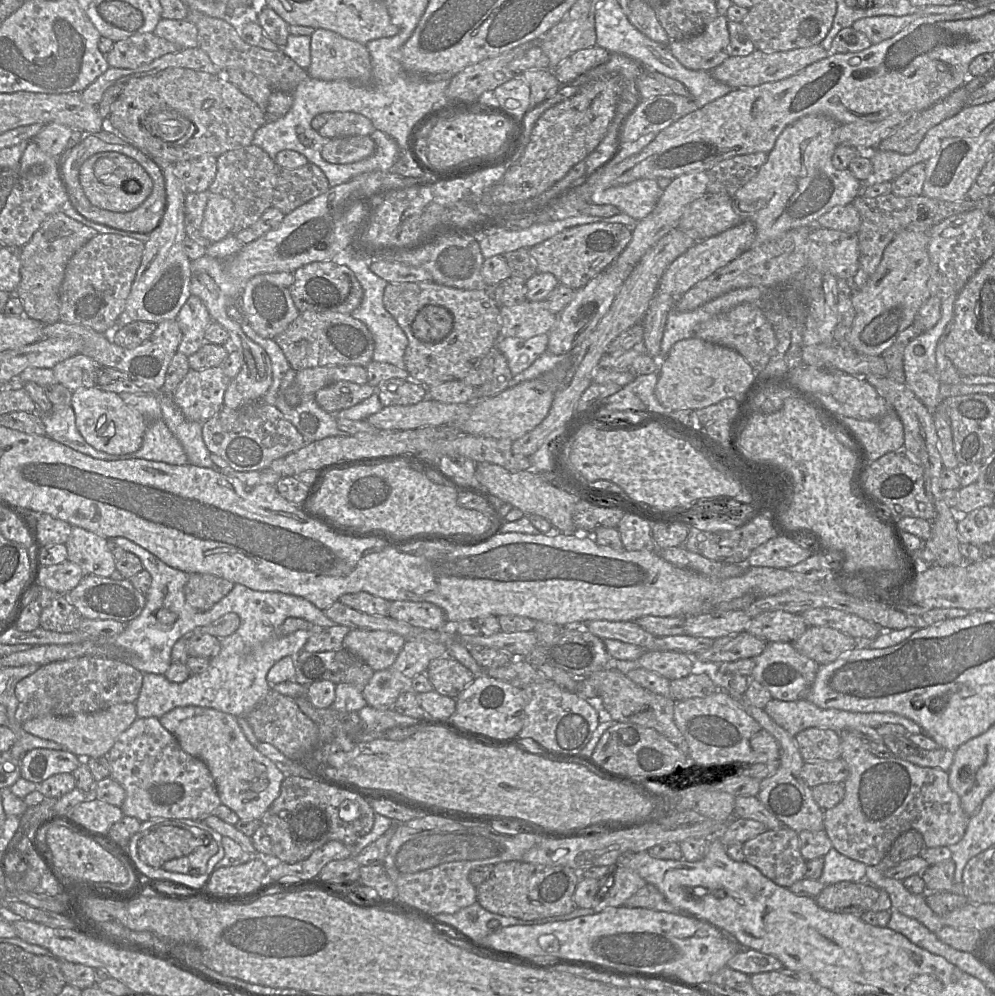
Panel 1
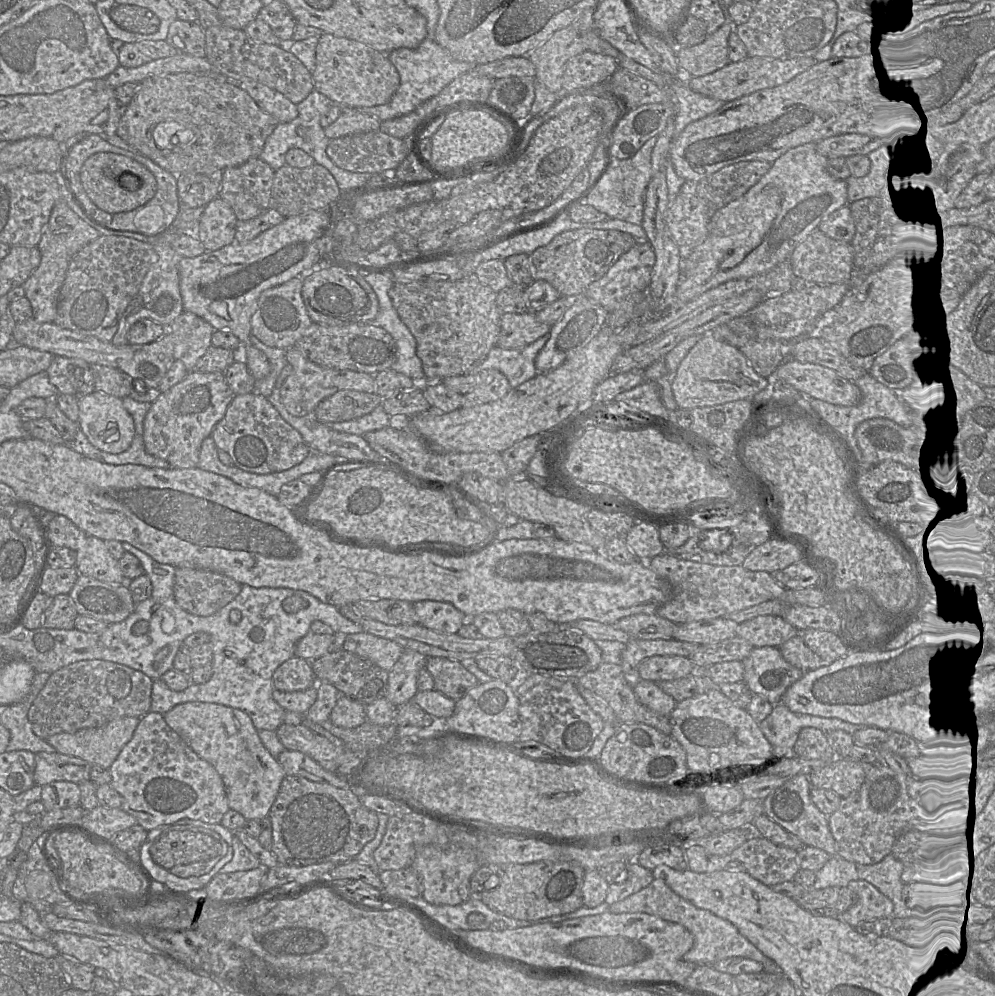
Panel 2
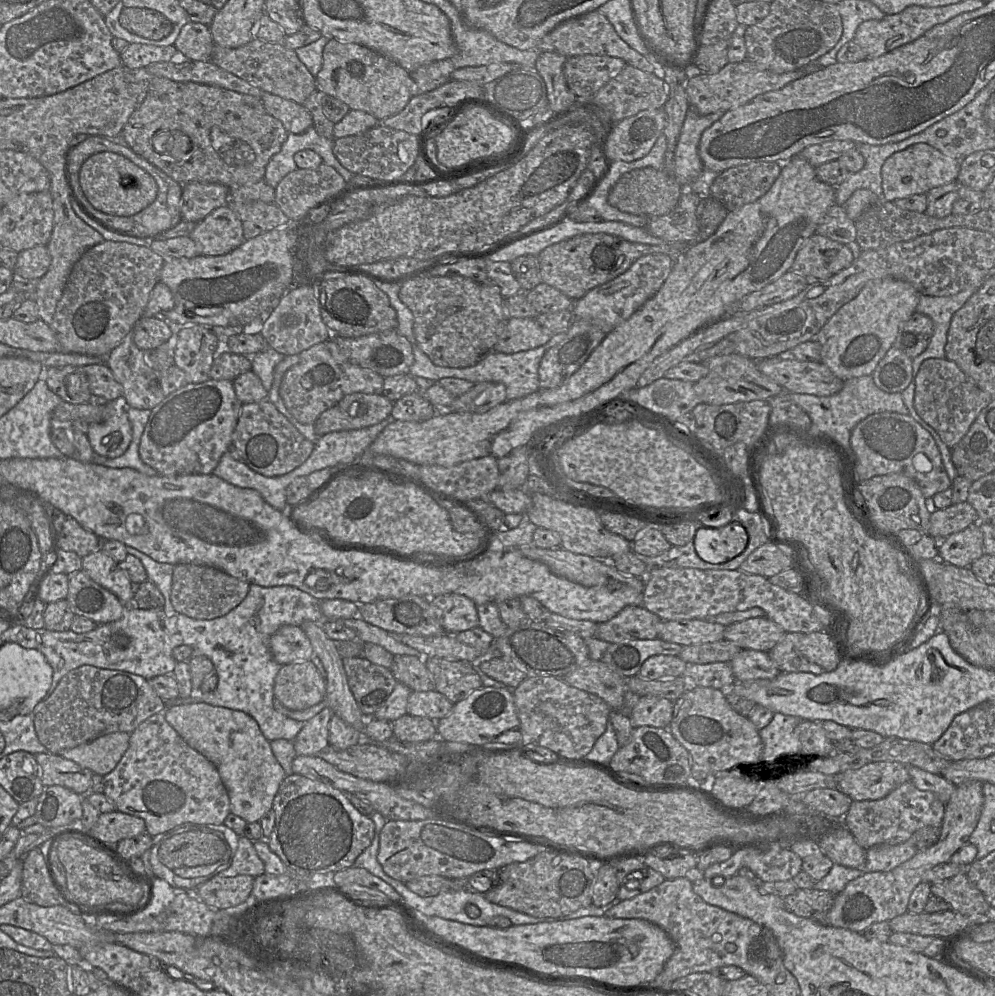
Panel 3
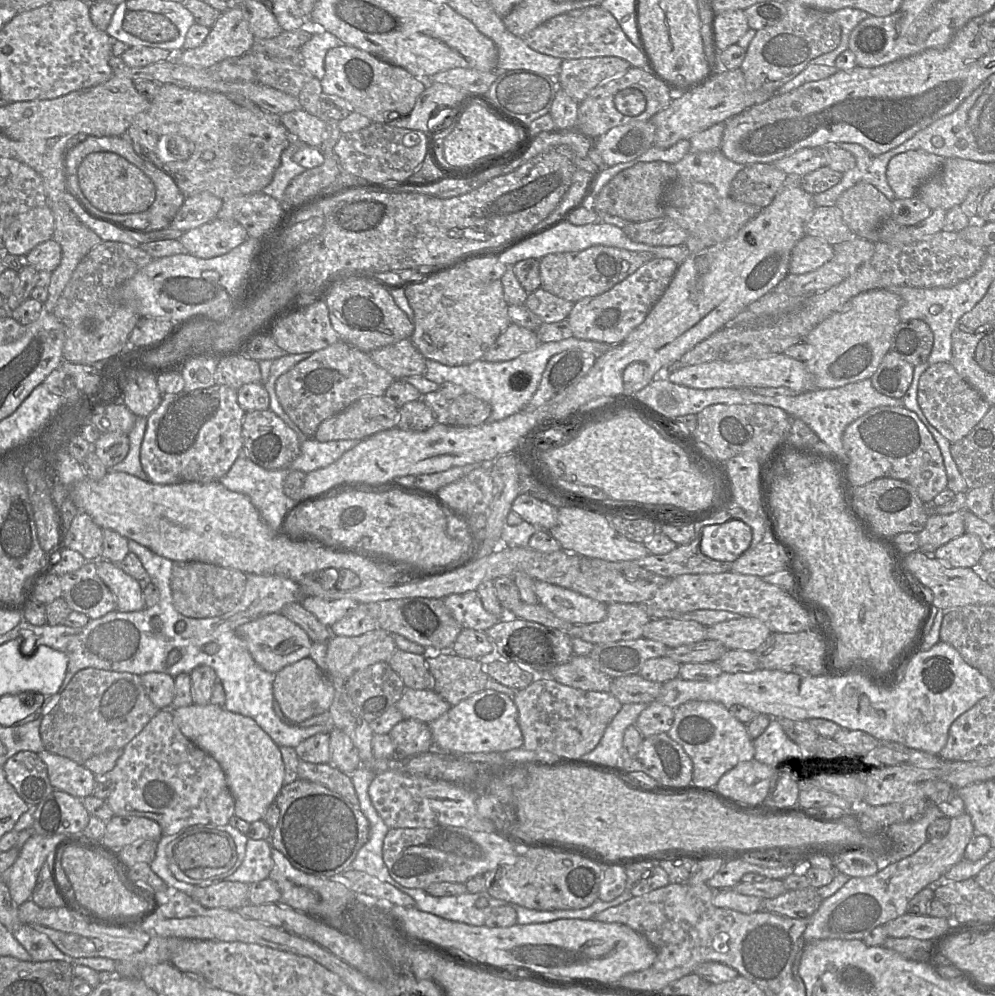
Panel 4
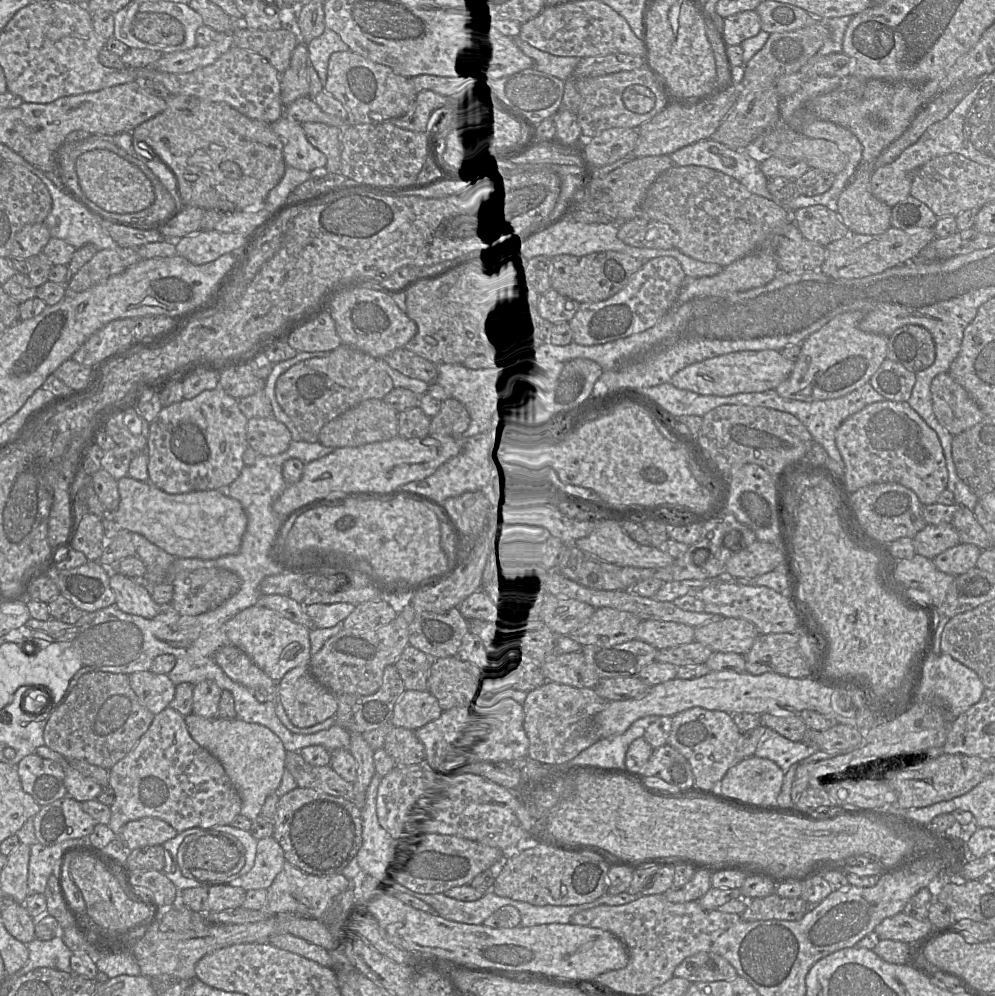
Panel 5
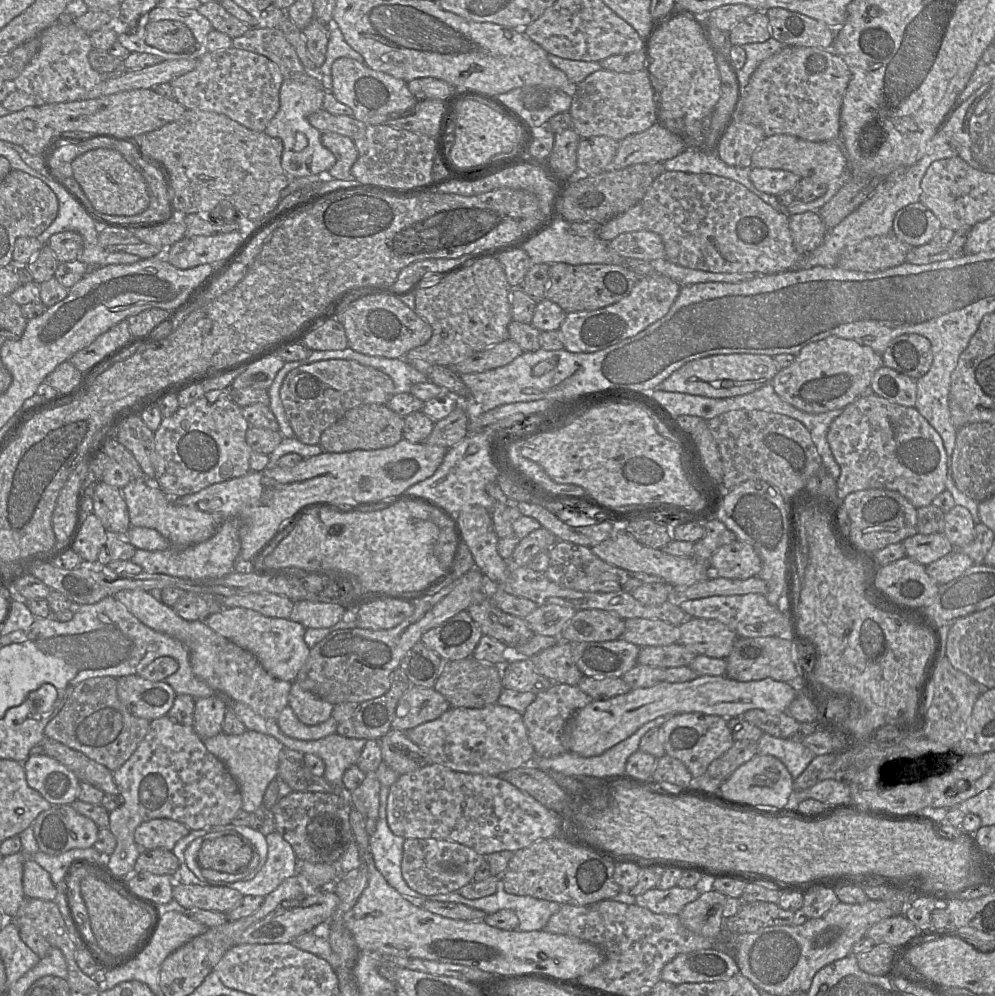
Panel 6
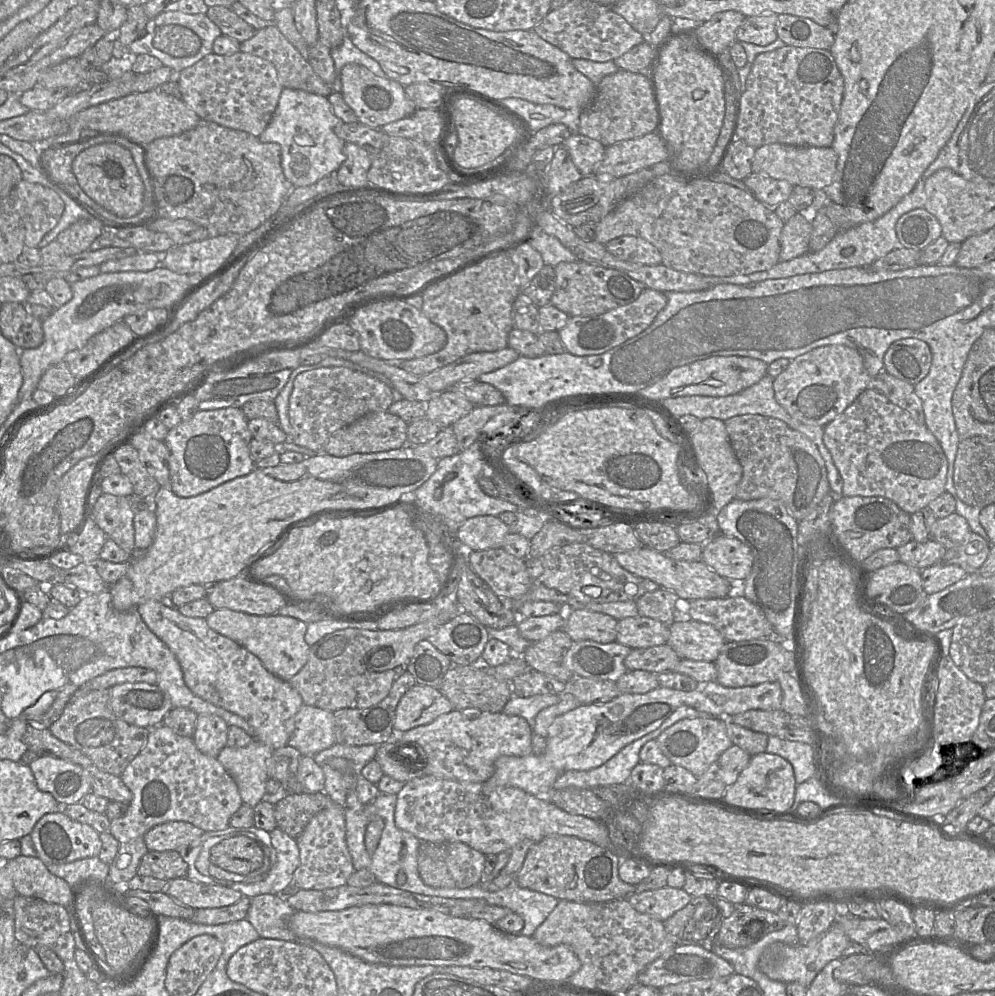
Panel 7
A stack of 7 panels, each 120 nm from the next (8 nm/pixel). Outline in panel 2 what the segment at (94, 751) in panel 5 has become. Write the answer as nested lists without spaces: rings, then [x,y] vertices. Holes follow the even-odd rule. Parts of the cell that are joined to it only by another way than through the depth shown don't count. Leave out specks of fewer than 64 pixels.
[[[82,660],[53,672],[28,710],[33,732],[42,739],[100,727],[123,718],[141,718],[150,711],[153,680],[143,672],[106,660]]]

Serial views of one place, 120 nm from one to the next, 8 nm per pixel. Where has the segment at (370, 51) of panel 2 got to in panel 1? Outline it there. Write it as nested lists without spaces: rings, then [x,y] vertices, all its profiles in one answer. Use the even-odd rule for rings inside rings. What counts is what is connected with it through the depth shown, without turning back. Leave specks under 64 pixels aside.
[[[315,29],[311,35],[311,64],[307,69],[311,78],[334,81],[348,80],[359,85],[372,84],[372,64],[367,47],[359,42],[326,29]]]

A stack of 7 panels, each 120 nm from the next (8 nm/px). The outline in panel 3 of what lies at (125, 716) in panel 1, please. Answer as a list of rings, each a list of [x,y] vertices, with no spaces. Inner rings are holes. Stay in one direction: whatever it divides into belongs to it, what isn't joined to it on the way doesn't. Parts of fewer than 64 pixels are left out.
[[[114,732],[65,750],[61,756],[102,776],[111,772],[129,747],[130,733]]]

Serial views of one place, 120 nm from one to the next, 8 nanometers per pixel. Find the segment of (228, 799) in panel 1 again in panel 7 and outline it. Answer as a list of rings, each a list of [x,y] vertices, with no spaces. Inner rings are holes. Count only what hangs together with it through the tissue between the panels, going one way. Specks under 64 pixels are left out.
[[[255,739],[246,747],[224,747],[217,759],[237,782],[243,803],[256,807],[265,799],[271,747]]]

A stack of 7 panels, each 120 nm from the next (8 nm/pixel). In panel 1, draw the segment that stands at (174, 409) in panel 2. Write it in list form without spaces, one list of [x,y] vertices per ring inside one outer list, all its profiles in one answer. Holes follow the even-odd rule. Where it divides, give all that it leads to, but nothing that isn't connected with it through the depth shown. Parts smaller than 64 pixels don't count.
[[[222,365],[202,370],[190,369],[172,398],[188,420],[203,423],[223,407],[230,381]]]

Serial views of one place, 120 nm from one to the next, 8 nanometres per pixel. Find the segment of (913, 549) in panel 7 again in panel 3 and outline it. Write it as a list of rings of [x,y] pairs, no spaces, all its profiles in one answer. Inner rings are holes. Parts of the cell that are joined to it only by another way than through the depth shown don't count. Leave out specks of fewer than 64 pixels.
[[[965,501],[957,504],[951,504],[944,509],[932,508],[927,532],[921,533],[927,533],[936,540],[942,540],[953,533],[964,530],[973,523],[979,523],[978,514],[972,505],[968,501]]]

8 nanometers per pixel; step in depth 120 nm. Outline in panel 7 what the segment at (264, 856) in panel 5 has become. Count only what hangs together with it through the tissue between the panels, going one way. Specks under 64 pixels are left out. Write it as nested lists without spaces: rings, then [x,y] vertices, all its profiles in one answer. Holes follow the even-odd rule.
[[[278,827],[270,832],[270,839],[277,853],[277,861],[268,875],[259,882],[231,884],[231,888],[240,891],[244,897],[254,898],[262,894],[281,893],[293,881],[294,872],[300,864],[297,840]]]

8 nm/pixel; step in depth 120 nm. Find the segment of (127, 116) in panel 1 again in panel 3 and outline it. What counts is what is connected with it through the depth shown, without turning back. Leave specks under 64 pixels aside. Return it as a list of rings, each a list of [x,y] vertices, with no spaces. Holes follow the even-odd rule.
[[[151,77],[145,99],[132,112],[121,135],[128,147],[137,155],[180,184],[189,182],[220,183],[234,188],[251,185],[264,179],[267,164],[281,150],[288,137],[288,132],[278,119],[266,111],[258,97],[213,85]],[[158,131],[180,131],[186,134],[193,143],[193,151],[185,154],[183,160],[161,155],[153,146],[153,137]]]

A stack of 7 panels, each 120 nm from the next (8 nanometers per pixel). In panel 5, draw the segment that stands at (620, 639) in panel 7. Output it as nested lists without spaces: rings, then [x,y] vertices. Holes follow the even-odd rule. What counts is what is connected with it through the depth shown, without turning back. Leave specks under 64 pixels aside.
[[[641,620],[637,628],[637,639],[657,650],[691,643],[695,627],[672,621]]]

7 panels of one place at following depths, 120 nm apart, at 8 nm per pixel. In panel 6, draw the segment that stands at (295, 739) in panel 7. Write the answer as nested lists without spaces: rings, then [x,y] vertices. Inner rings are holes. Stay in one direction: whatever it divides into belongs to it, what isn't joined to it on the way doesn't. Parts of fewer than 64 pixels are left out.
[[[289,706],[281,711],[277,723],[285,735],[304,741],[319,740],[337,732],[337,722],[333,717],[321,724],[308,726],[299,721]]]

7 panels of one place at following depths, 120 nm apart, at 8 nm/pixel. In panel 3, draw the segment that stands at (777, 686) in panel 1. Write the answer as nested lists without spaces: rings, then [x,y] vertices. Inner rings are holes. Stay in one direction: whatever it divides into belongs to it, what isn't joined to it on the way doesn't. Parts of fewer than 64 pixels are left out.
[[[741,650],[730,661],[735,682],[773,679],[780,674],[767,652]]]

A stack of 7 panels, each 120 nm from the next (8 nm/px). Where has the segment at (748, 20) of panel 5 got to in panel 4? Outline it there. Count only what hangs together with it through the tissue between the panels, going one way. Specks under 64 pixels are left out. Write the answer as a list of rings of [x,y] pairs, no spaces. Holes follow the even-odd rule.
[[[727,10],[716,14],[715,19],[715,47],[721,52],[733,44],[750,29],[746,14],[743,10]]]

